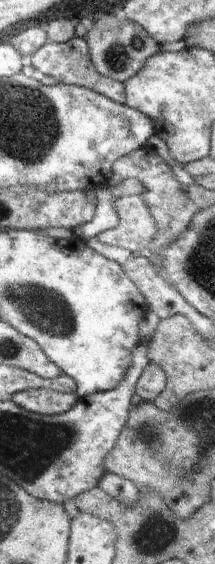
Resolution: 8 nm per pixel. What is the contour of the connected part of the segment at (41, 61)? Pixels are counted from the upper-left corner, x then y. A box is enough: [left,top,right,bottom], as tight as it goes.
[31,37,125,104]

